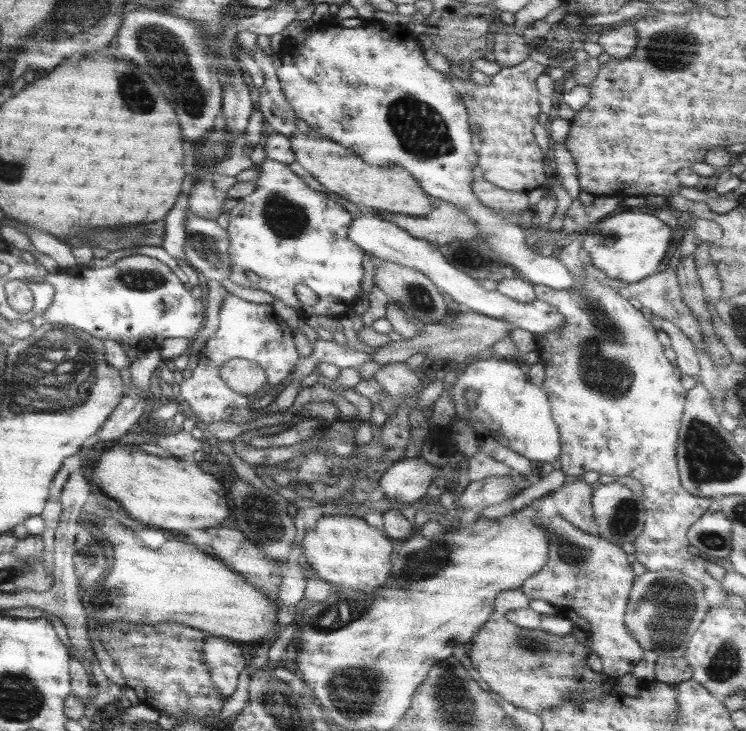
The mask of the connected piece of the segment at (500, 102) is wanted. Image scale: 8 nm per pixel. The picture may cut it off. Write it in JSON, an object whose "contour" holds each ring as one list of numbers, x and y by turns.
{"contour":[[527,58,515,66,501,67,485,85,456,77,451,70,445,73,465,104,468,120,479,130,477,136,470,140,476,155,477,173,482,180,496,188,527,194,548,185,548,176,543,172,543,152,535,143,532,133,539,114,536,78,545,70,546,66]]}

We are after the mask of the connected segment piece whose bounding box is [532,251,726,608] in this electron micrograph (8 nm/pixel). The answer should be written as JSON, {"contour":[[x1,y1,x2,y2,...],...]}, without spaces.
{"contour":[[580,254,581,262,583,263,583,279,574,280,574,288,567,291,555,291,551,288,547,288,541,285,532,285,534,291,534,297,537,300,541,300,546,304,549,304,551,308,555,309,561,316,563,316,563,325,557,329,557,331,544,332,538,335,534,335,536,340,537,354,539,354,539,362,541,362,544,368,544,379,542,383,542,389,547,393,550,416,552,421,558,430,558,440,560,441,560,453,558,456,560,470,565,475,569,476,581,476,585,472,597,472,597,474,607,474,607,476,631,476,633,480,638,480,642,486,642,498,644,503,645,520,641,534,631,542,633,545,633,558,637,562,640,562,647,572,659,572,662,570,675,570,675,572,681,572,689,578,695,578,697,582,701,582,703,586,703,598,707,602,707,606,719,606,723,600,726,600,724,592,721,592,719,582,713,579,710,575,705,574,706,570,703,570,703,566,693,566,693,555,687,551,687,530,702,514,707,512,707,506,709,506,710,498,693,496,691,493,683,490,680,485,677,465,675,460,675,450,677,445,677,432,679,430,679,420,683,416,683,406,685,406,685,394,687,391,681,387,681,373,675,368,667,358,663,355,663,347,657,341,655,335,656,329,651,325,647,318,641,315,640,310,636,310,629,304,629,302,617,294,615,289,611,289,608,286,601,286,597,283,595,274,598,272,595,266,589,264,589,260,586,255]]}

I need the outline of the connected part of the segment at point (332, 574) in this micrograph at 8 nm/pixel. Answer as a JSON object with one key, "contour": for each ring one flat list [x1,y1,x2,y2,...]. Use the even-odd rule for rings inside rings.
{"contour":[[322,514,315,521,313,528,305,532,301,540,301,548,297,549,305,556,305,560,307,560,307,564,309,564,314,574,317,574,316,578,333,585,336,590,351,589,364,594,375,591,387,582,387,577,393,576,391,573,391,557,393,557,391,547,393,543,385,536,383,531,368,526,361,517,354,517,351,514]]}

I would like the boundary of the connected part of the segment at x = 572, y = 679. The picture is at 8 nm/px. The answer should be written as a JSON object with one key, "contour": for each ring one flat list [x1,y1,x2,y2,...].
{"contour":[[489,618,471,642,469,660,487,688,515,709,536,715,562,704,568,693,596,688,606,678,590,670,589,651,573,634,553,636,538,628,515,628,503,618]]}

